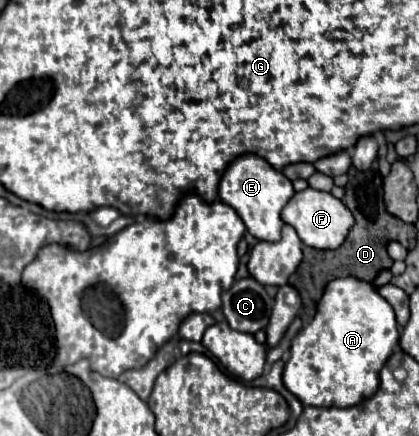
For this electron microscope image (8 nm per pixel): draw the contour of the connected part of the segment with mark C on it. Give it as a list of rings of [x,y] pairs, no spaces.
[[[252,277],[236,281],[222,293],[222,311],[230,327],[254,335],[264,329],[270,319],[274,299]]]

